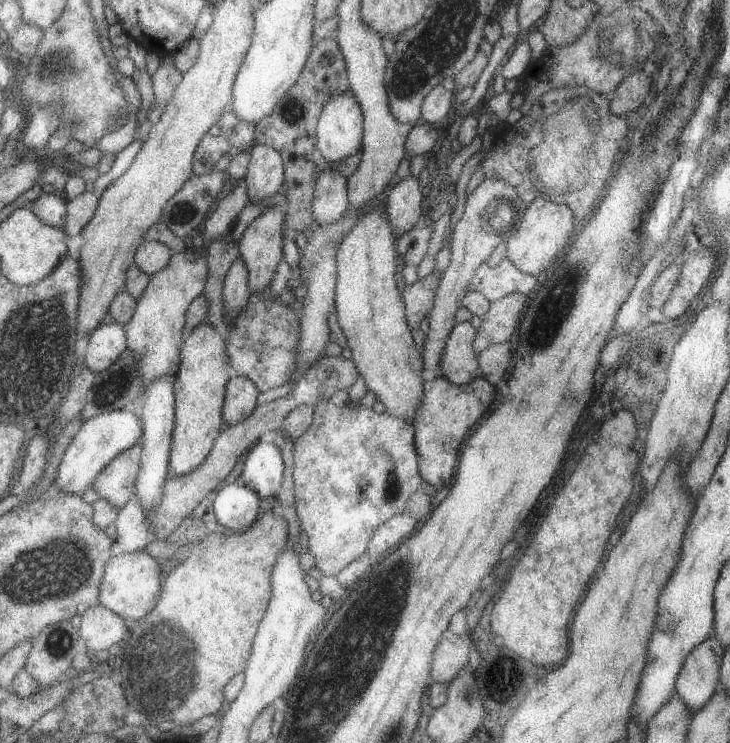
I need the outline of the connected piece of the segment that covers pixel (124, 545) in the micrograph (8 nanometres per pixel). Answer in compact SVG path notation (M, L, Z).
M133 492L131 498L121 506L117 518L113 520L115 542L109 548L111 558L145 550L145 546L151 540L149 540L149 530L145 526L143 516L145 516L145 510L137 498L137 492Z

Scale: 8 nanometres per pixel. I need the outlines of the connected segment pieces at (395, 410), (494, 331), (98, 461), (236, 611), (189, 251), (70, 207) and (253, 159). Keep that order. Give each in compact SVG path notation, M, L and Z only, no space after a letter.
M381 206L367 210L359 224L343 238L337 250L337 286L335 286L335 318L345 334L351 360L363 376L367 390L383 402L385 412L403 420L413 420L417 404L423 396L423 358L411 340L411 328L405 320L405 304L395 288L395 268L399 256L395 250L395 234Z
M509 294L497 302L491 302L489 310L481 316L481 326L471 342L475 354L483 352L489 346L513 342L511 338L521 324L521 316L527 308L529 298L525 294Z
M125 408L103 412L99 416L85 420L61 456L61 462L55 474L55 486L67 494L81 496L91 486L95 476L105 468L105 464L111 462L119 452L137 444L141 434L143 434L143 426L141 426L139 416Z
M279 510L275 512L265 512L263 516L259 516L247 530L243 532L229 532L227 534L207 534L203 536L201 542L193 544L191 550L189 550L189 556L179 564L175 566L169 574L165 572L163 574L163 584L161 584L161 592L159 592L159 598L155 602L155 606L149 610L147 616L143 616L143 620L135 622L133 628L129 632L129 640L127 640L127 648L125 648L125 654L123 654L123 662L121 662L121 688L123 688L123 696L127 700L127 704L137 710L139 714L145 714L147 720L151 724L159 724L159 722L173 722L175 726L191 726L195 720L199 720L201 716L207 716L207 714L219 714L219 708L223 704L223 688L225 688L225 682L229 678L233 678L237 672L243 670L243 664L249 656L249 644L251 644L251 638L255 634L255 628L257 628L257 622L259 618L263 616L263 610L265 610L265 604L269 600L269 564L273 566L273 560L277 558L277 554L281 552L281 548L285 546L287 542L287 522L285 518L281 516Z
M183 248L183 252L173 252L167 266L149 276L149 282L135 304L135 312L125 328L127 350L139 356L139 378L143 386L165 374L175 374L179 364L179 350L183 344L183 324L189 304L203 294L207 280L207 256L193 248Z
M85 188L83 194L75 196L73 200L67 200L65 222L61 226L65 236L77 236L83 230L83 226L91 220L91 216L95 214L97 204L99 204L99 198L91 192L91 188Z
M253 144L247 152L249 164L241 176L247 184L249 204L261 204L283 188L283 160L277 150L261 144Z

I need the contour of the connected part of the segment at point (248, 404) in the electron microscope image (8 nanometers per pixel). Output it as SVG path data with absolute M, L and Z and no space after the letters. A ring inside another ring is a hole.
M231 376L225 386L225 400L223 400L223 426L233 426L243 422L257 406L257 386L245 376Z

